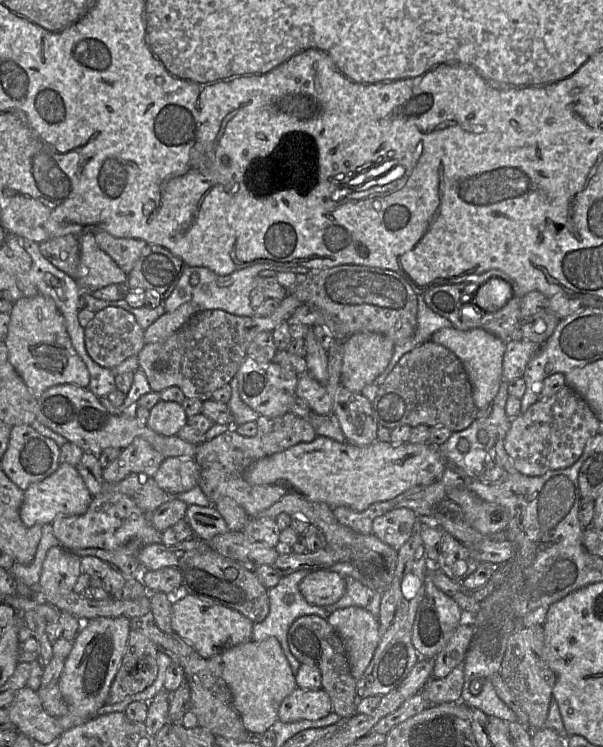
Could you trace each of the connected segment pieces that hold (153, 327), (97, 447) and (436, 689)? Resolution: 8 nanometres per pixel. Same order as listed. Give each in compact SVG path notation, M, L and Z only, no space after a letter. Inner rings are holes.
M189 301L179 306L173 312L165 312L144 330L145 343L162 341L180 329L200 308Z
M58 384L48 388L38 399L36 420L76 444L84 452L99 456L106 448L125 449L136 437L141 437L161 453L165 459L170 457L192 458L197 445L187 442L177 435L165 436L154 432L147 425L138 422L136 416L112 414L89 389L74 384Z
M464 662L455 667L445 678L431 678L422 692L431 706L459 702L463 684Z

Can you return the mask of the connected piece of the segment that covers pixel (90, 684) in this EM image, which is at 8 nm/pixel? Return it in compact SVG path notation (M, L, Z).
M97 617L83 622L58 682L68 708L67 713L58 718L65 731L97 716L98 709L106 704L126 650L131 628L132 621L126 617Z

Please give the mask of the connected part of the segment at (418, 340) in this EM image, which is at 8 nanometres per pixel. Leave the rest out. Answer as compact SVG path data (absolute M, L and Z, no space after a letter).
M419 294L417 310L417 327L414 335L405 342L395 345L392 358L384 371L376 378L375 383L380 386L384 383L390 372L404 354L413 348L431 339L437 330L444 327L453 327L451 322L432 311L425 303L423 294Z

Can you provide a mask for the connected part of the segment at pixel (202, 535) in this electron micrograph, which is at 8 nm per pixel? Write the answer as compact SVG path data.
M188 505L184 519L190 524L195 537L203 541L209 541L217 534L230 531L214 506Z

